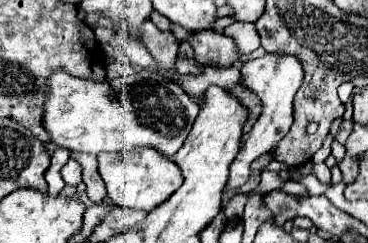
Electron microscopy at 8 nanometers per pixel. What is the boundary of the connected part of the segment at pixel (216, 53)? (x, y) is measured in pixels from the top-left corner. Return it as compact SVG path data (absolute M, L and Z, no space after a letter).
M216 31L194 33L190 39L190 45L192 45L196 61L200 65L214 63L220 67L230 67L238 59L234 41L222 33L216 33Z

